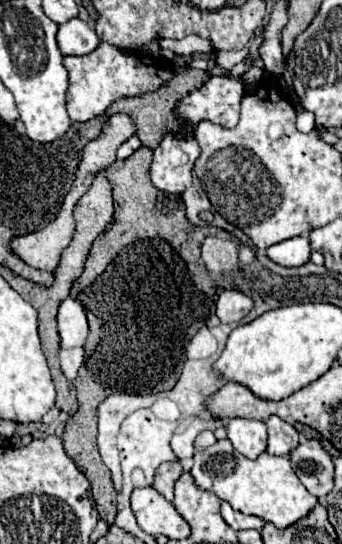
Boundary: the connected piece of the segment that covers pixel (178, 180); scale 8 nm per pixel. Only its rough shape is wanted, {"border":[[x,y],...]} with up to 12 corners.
{"border":[[166,136],[150,168],[158,190],[180,194],[192,184],[196,140]]}

